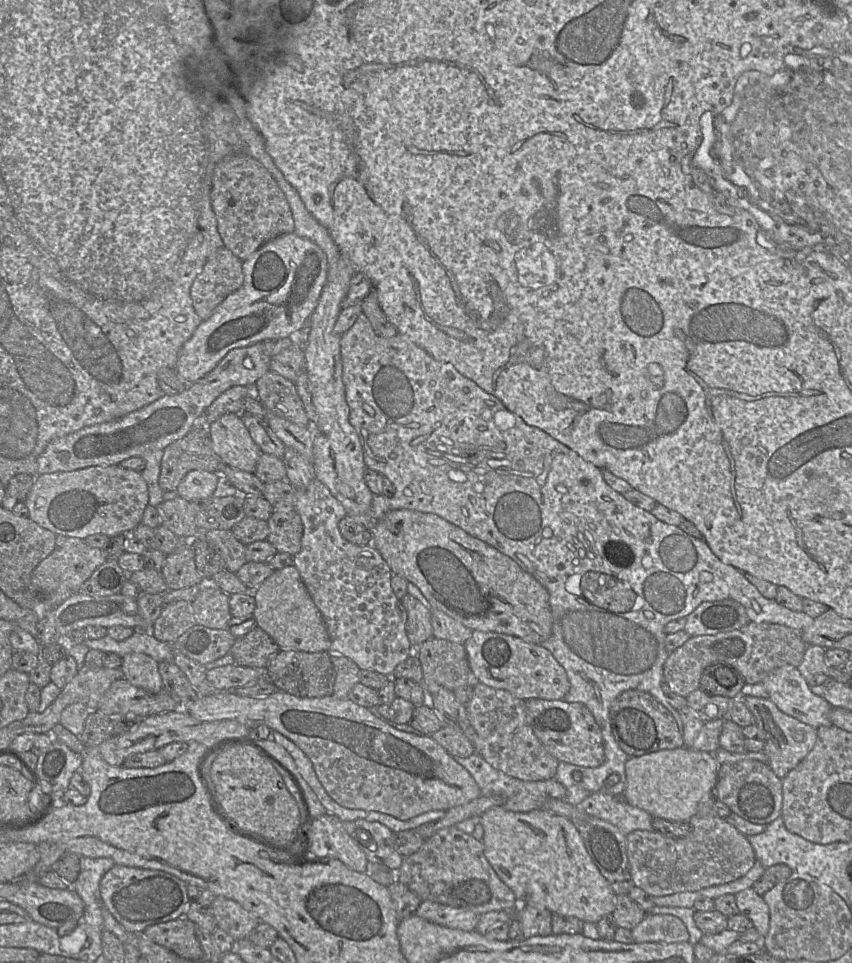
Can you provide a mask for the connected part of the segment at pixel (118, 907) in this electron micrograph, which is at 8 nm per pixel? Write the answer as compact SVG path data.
M115 864L100 882L102 906L128 933L142 933L147 927L176 920L186 913L189 898L187 883L176 876L153 869Z

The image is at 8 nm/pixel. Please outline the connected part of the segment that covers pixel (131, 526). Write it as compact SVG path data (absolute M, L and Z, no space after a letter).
M121 465L91 466L34 477L31 490L23 502L29 511L28 518L57 536L85 540L95 534L110 538L130 535L141 523L149 505L148 485L141 473Z

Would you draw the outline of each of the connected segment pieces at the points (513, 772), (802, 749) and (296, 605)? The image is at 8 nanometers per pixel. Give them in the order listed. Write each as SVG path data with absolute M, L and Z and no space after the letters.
M480 682L473 687L472 696L465 707L476 732L476 752L492 767L523 781L555 777L560 761L545 749L527 723L525 700Z
M741 696L745 705L755 717L755 724L765 734L763 752L768 757L768 765L777 777L783 779L813 749L817 739L817 729L783 713L770 699Z
M292 565L275 570L254 591L256 625L279 645L280 650L329 651L331 640L323 617L302 581L298 569Z

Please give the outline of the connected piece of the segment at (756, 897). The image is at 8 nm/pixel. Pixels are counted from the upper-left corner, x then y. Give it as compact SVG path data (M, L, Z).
M750 887L735 894L735 898L739 912L753 922L762 938L765 937L770 927L770 910L763 896Z

